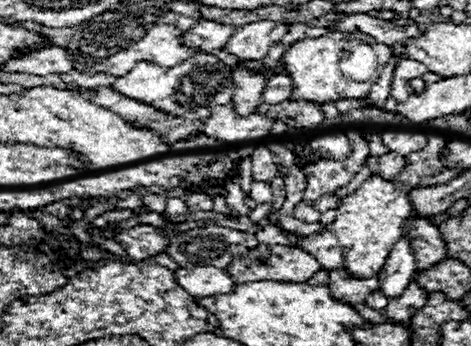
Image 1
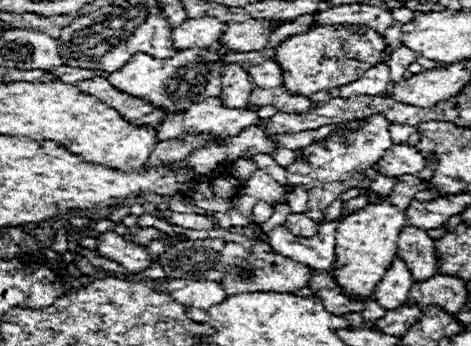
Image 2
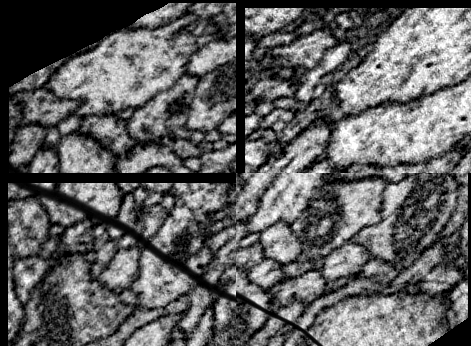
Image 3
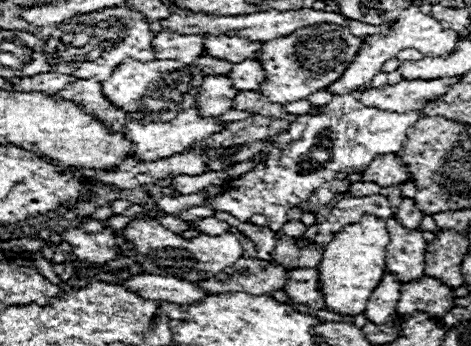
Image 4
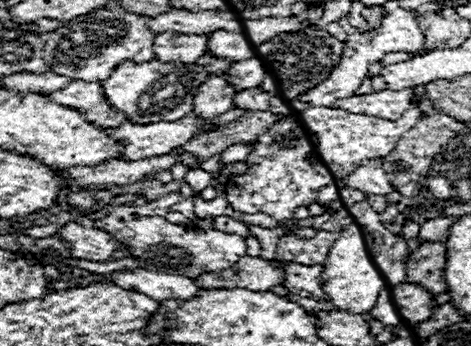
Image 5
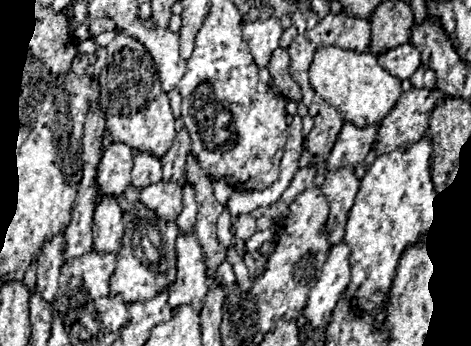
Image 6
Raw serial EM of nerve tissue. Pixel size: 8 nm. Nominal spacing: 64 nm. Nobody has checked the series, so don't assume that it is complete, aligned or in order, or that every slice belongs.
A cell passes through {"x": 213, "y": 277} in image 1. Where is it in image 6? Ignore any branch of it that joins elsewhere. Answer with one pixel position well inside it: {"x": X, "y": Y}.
{"x": 322, "y": 299}

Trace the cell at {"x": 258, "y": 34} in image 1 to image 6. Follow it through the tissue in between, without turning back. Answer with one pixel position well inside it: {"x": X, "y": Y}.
{"x": 114, "y": 174}

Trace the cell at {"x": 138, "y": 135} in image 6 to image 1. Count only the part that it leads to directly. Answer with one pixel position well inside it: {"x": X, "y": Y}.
{"x": 313, "y": 65}

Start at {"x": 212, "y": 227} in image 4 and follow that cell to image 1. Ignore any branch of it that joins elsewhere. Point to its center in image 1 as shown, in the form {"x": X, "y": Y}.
{"x": 175, "y": 207}

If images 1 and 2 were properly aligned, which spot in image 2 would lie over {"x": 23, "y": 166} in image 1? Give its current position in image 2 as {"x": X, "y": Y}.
{"x": 23, "y": 153}

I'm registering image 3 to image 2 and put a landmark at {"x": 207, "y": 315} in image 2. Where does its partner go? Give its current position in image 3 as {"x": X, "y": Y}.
{"x": 184, "y": 49}

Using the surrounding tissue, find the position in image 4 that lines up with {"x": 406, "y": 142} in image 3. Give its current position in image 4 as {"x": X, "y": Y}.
{"x": 75, "y": 117}

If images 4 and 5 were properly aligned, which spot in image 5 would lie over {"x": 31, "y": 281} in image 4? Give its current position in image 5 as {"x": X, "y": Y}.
{"x": 36, "y": 279}

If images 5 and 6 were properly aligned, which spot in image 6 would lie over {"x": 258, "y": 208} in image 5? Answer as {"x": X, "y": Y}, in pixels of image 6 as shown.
{"x": 275, "y": 162}

